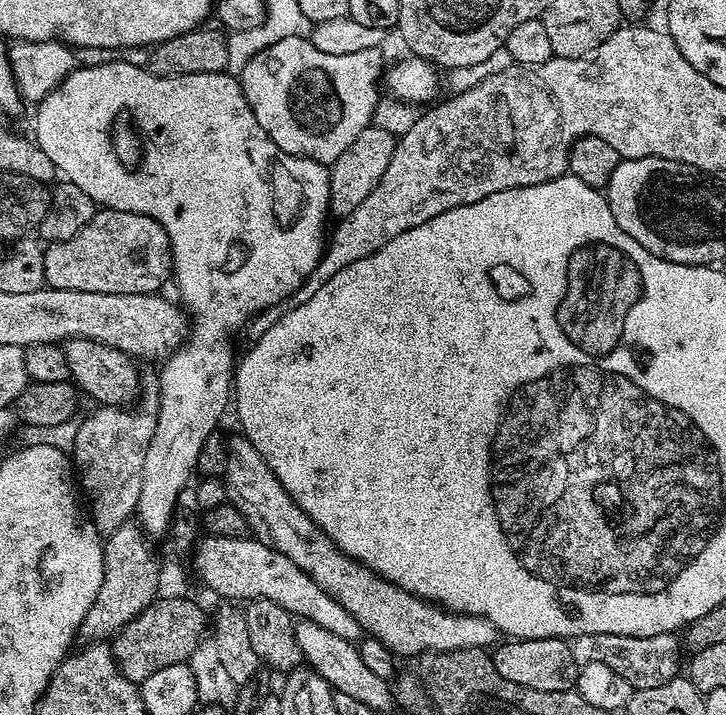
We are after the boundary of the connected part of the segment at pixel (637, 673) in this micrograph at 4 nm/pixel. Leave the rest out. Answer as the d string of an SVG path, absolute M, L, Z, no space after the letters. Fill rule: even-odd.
M671 632L654 634L653 636L627 636L626 634L582 634L571 637L572 654L576 665L602 662L602 666L610 666L610 670L626 678L632 689L662 686L676 676L681 675L682 640Z

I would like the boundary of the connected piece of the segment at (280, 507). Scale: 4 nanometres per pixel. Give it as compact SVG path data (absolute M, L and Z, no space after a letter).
M236 434L233 440L227 441L228 446L228 470L226 473L227 503L233 504L248 520L251 535L261 540L267 548L278 550L278 554L286 554L294 566L306 570L334 602L342 605L347 612L358 622L358 626L371 639L384 645L389 652L400 656L412 656L418 658L424 652L449 652L450 650L466 650L467 648L491 649L497 643L498 633L491 622L484 616L467 616L461 612L450 612L433 604L431 600L423 600L420 596L410 594L406 590L397 588L396 585L382 578L376 572L371 572L366 565L359 560L350 558L330 537L319 528L303 510L292 500L287 490L278 482L274 470L266 466L266 458L254 450L254 446L243 434Z

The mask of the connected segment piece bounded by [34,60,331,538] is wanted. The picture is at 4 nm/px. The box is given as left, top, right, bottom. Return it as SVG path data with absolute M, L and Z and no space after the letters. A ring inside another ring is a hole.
M112 60L109 64L92 64L89 68L84 66L77 67L75 72L63 80L45 100L39 101L36 112L36 133L34 139L36 145L42 150L46 150L46 154L50 158L50 162L54 162L54 166L58 169L59 175L65 180L69 180L74 186L78 186L78 190L84 191L85 194L90 194L90 198L100 208L113 208L114 210L126 210L134 214L146 214L146 218L154 218L154 222L158 222L162 226L162 230L166 230L166 238L170 238L172 243L172 274L174 277L174 285L180 291L178 297L179 303L186 309L187 315L190 317L190 331L183 344L163 361L164 369L158 372L158 379L160 382L160 409L156 415L156 429L150 438L150 446L146 446L146 458L142 462L142 494L138 494L138 506L136 507L135 519L138 521L139 527L143 529L149 537L155 538L169 531L172 527L174 517L177 515L176 503L180 500L180 495L184 492L184 487L188 484L188 479L194 476L196 472L196 463L198 462L198 450L202 450L202 442L206 442L206 438L210 438L217 431L216 423L224 416L224 411L229 411L230 401L234 396L234 356L232 360L232 335L239 330L240 327L247 325L253 316L258 316L262 312L275 309L275 304L280 304L284 299L295 294L304 284L304 279L316 269L316 264L320 261L320 257L326 247L326 228L324 232L324 223L330 220L330 213L328 211L328 203L330 202L330 176L331 171L329 165L320 164L317 160L311 160L305 156L295 156L294 154L286 154L274 143L272 139L266 134L266 130L262 130L262 126L258 126L258 118L254 118L254 114L250 110L250 106L244 97L244 91L240 88L240 81L235 75L229 75L227 71L215 72L214 74L182 74L181 76L156 76L153 72L149 72L147 67L136 64L127 64L124 60Z

